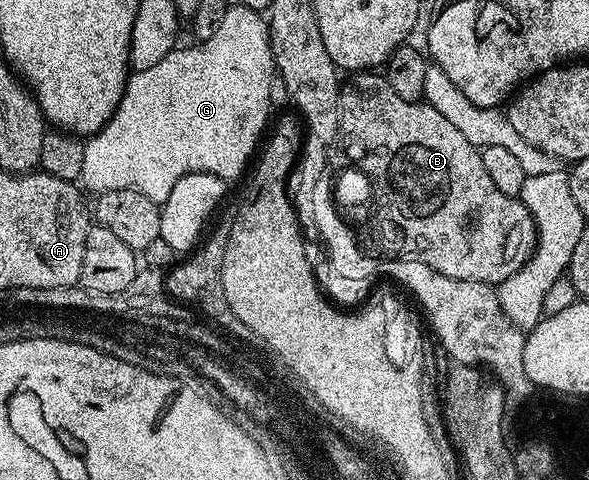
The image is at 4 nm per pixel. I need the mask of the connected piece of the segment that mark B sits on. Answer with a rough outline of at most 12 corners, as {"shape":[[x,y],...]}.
{"shape":[[383,74],[341,86],[342,151],[425,264],[499,285],[536,220]]}

